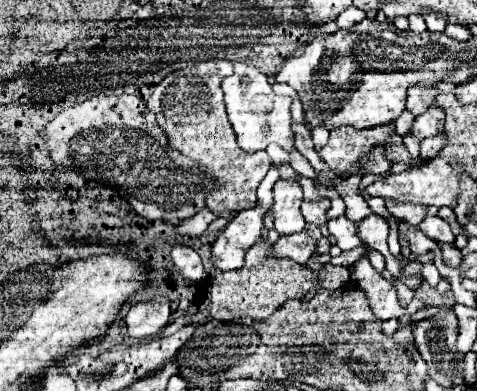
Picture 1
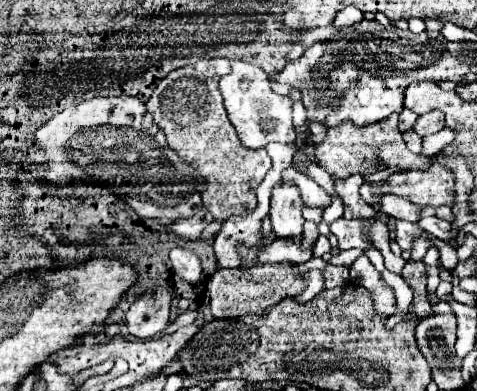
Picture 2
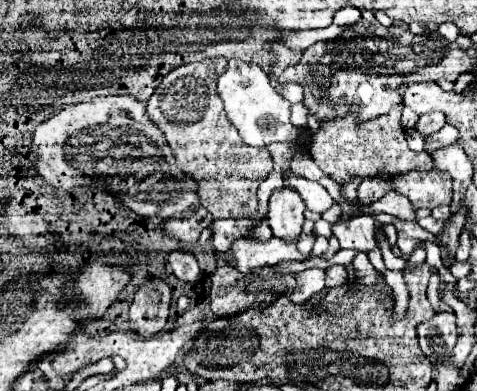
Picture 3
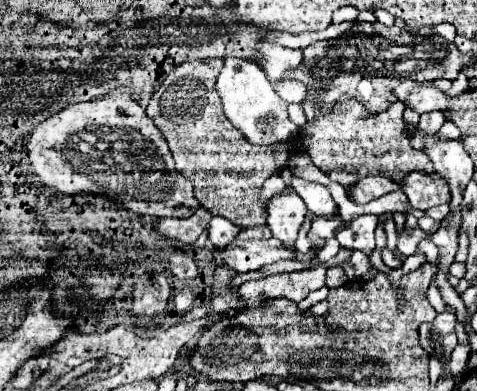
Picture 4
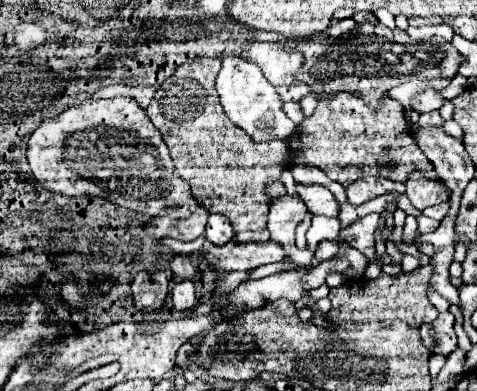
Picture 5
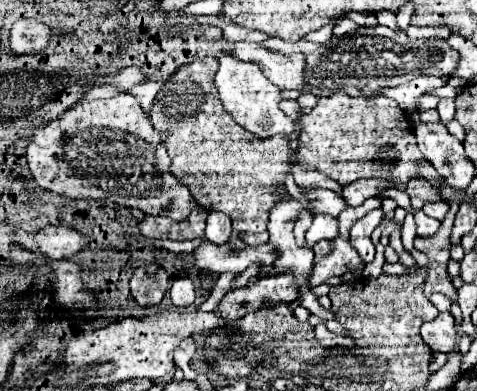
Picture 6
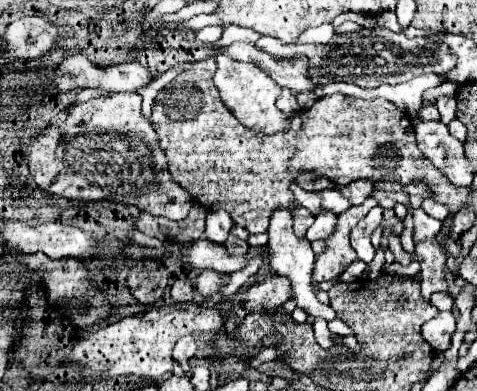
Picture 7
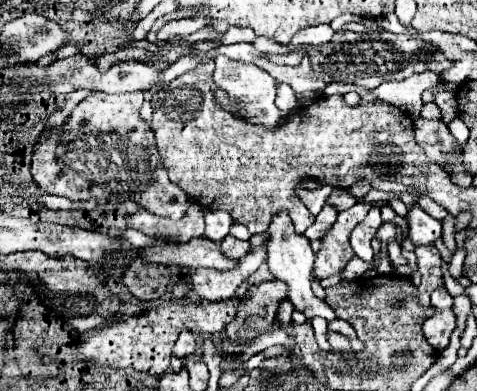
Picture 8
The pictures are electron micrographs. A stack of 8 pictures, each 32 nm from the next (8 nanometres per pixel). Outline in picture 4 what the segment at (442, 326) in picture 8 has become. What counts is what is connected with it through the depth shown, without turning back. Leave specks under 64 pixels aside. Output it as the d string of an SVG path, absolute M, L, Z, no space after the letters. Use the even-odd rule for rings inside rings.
M442 312L432 322L422 324L418 328L422 348L430 356L440 356L442 360L448 360L458 344L454 324L456 324L456 316L452 312Z

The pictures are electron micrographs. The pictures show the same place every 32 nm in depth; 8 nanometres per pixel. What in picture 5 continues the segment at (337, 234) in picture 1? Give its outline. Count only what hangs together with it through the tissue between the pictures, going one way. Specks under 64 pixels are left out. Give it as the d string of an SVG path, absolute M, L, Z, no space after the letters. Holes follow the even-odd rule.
M368 214L364 218L358 218L350 228L344 230L344 238L346 242L360 250L368 262L372 262L374 258L374 230L378 228L380 222L380 214Z

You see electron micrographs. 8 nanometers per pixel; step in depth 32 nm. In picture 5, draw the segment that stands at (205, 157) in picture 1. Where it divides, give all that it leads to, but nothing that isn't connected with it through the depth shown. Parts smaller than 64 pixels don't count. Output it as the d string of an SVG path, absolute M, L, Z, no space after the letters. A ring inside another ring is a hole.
M200 58L178 66L178 70L162 82L146 114L170 150L174 172L190 184L198 204L208 212L228 216L236 232L262 232L266 230L266 216L272 204L266 186L280 180L282 172L288 168L282 160L288 162L296 158L296 132L288 140L254 144L254 140L242 128L236 128L222 110L214 88L218 70L220 58Z

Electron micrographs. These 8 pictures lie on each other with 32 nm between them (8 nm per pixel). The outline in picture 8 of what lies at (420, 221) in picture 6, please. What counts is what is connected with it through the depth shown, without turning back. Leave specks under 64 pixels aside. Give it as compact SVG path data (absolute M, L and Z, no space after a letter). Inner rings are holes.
M420 206L408 208L408 226L410 226L410 240L414 246L432 244L442 236L442 222L428 216Z

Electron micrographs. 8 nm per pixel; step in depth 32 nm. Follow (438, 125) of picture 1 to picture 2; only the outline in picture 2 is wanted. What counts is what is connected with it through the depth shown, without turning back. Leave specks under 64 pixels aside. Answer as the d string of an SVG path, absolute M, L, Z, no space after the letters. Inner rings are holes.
M432 111L427 114L422 114L416 124L414 124L414 130L420 134L420 136L428 136L428 134L434 134L438 130L442 130L445 126L445 116L441 111Z

